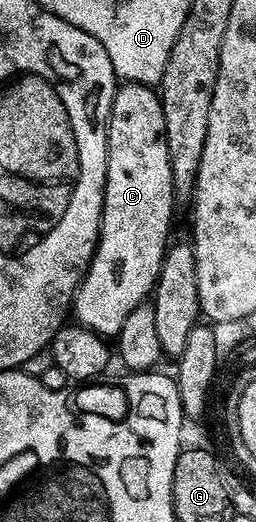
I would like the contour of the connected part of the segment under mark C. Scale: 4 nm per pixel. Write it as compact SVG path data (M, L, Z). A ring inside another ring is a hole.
M125 83L113 95L109 112L109 154L105 164L105 198L101 212L101 230L97 233L97 248L89 270L77 293L73 297L71 313L76 324L99 333L106 339L116 338L123 327L123 319L135 311L135 307L146 304L170 244L169 228L173 225L173 180L171 179L171 155L167 151L167 131L163 119L161 98L156 88Z

